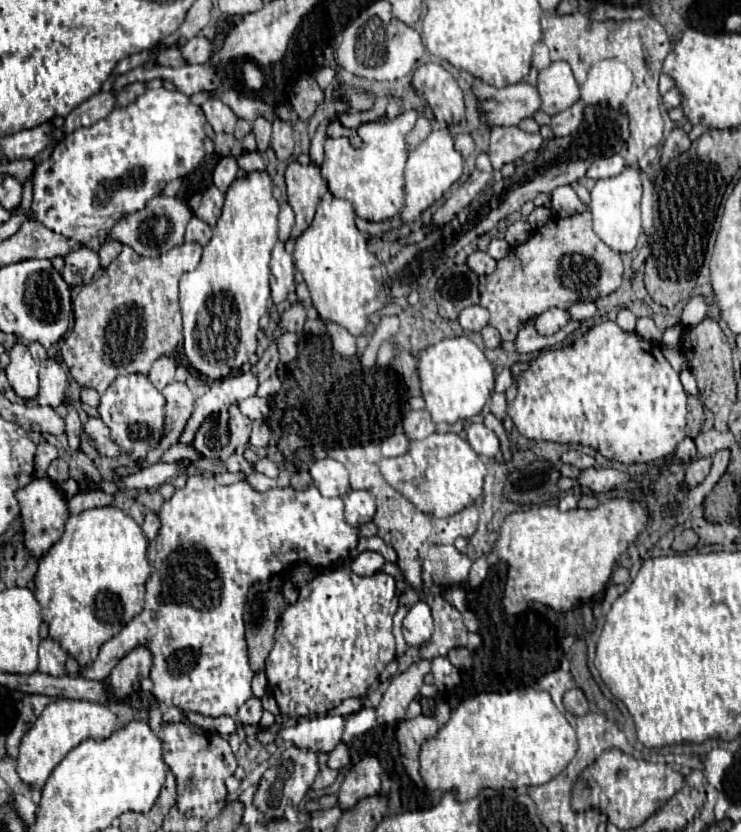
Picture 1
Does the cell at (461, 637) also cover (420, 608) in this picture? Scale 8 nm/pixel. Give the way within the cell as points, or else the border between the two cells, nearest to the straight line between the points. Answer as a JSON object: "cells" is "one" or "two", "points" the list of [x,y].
{"cells":"two","points":[[418,648],[420,645],[423,645],[426,641],[430,640],[430,637],[432,636],[434,630],[430,603]]}

